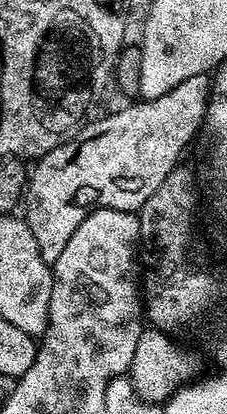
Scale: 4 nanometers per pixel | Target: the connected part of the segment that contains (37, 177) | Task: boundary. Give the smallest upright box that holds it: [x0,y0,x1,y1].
[25,75,211,264]

